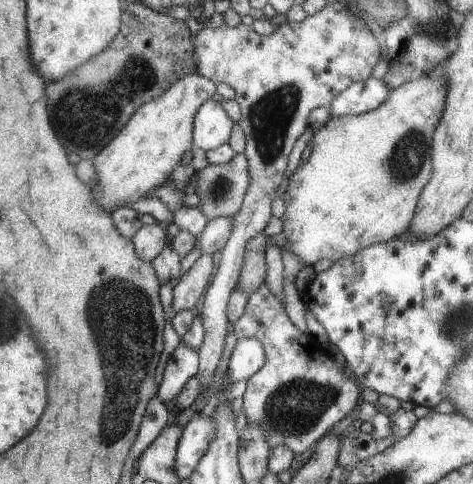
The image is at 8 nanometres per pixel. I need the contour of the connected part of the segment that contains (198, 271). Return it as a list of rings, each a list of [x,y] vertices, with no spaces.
[[[210,254],[201,255],[179,278],[172,288],[171,308],[173,312],[181,309],[193,309],[198,306],[204,290],[210,283],[215,271],[215,257]]]

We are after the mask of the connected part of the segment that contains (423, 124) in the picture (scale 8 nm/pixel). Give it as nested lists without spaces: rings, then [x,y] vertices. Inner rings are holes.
[[[443,68],[443,75],[440,78],[422,78],[421,76],[409,79],[395,87],[388,94],[388,97],[377,107],[370,111],[365,111],[358,115],[337,115],[331,117],[329,120],[316,130],[312,136],[311,153],[307,158],[307,162],[303,166],[298,166],[291,174],[285,193],[280,196],[285,205],[285,212],[280,218],[283,224],[282,233],[287,238],[285,248],[289,249],[293,254],[305,263],[305,266],[312,265],[321,258],[328,258],[331,260],[339,260],[355,254],[359,249],[366,246],[382,243],[390,238],[407,232],[412,216],[418,201],[419,193],[425,183],[429,180],[432,169],[431,162],[431,141],[432,134],[435,127],[438,125],[438,118],[441,116],[442,108],[444,106],[444,98],[446,91],[446,71]]]

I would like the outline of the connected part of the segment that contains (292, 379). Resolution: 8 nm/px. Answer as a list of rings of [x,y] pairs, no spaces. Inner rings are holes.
[[[265,283],[248,296],[244,309],[245,312],[233,324],[233,333],[237,339],[244,334],[257,339],[263,345],[265,360],[261,368],[246,380],[241,411],[247,424],[257,425],[262,430],[270,450],[281,445],[293,454],[301,454],[329,431],[335,422],[353,410],[353,406],[361,401],[362,388],[344,363],[337,362],[321,350],[311,349],[311,342],[305,342],[303,333],[287,317],[283,302],[271,295]]]

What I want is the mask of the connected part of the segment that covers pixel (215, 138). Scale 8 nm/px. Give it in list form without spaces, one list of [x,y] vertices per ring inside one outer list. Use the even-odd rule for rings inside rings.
[[[202,102],[193,117],[192,148],[208,151],[227,143],[233,123],[218,102]]]

